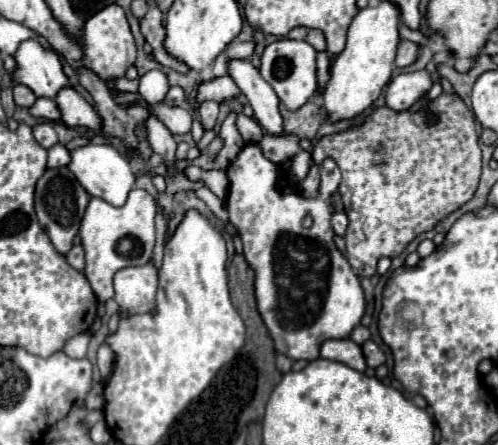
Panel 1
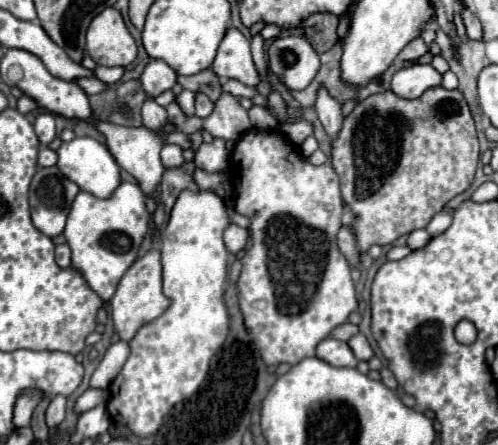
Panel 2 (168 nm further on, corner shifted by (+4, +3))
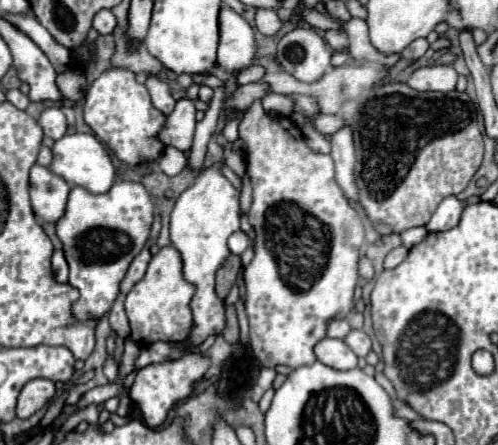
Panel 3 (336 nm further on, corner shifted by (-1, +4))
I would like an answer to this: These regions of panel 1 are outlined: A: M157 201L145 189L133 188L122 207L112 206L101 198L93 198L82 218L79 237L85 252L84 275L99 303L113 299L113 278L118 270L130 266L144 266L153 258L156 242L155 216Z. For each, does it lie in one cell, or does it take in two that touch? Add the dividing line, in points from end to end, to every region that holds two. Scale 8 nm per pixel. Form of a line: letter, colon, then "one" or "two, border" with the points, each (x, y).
A: one

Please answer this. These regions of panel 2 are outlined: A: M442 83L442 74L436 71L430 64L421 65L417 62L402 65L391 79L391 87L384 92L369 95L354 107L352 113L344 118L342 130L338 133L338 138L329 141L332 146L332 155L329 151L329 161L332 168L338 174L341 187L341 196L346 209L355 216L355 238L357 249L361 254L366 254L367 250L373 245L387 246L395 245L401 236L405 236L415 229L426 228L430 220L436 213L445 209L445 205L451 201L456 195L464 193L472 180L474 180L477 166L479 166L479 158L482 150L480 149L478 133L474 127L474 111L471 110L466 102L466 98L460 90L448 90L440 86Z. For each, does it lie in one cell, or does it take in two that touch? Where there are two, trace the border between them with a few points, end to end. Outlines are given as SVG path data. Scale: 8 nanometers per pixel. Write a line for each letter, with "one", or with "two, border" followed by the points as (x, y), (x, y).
A: two, border (439, 86), (427, 88), (415, 98), (399, 96), (389, 90)

